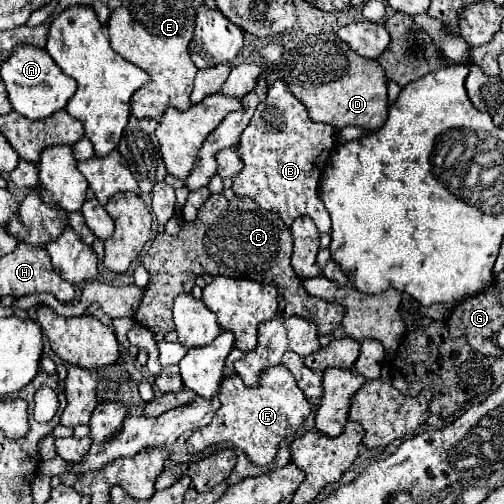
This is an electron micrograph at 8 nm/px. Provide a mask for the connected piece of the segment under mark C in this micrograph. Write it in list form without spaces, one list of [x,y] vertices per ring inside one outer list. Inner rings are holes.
[[[210,195],[210,199],[198,209],[198,217],[192,223],[182,223],[178,235],[158,233],[150,245],[142,265],[150,271],[152,279],[144,293],[144,299],[134,313],[134,319],[152,329],[154,333],[170,333],[176,329],[172,323],[172,303],[178,293],[190,293],[196,275],[226,275],[254,279],[258,283],[274,283],[278,289],[278,313],[280,317],[298,315],[318,325],[320,335],[330,335],[344,319],[344,307],[314,299],[306,293],[302,281],[294,275],[290,265],[292,235],[284,221],[248,197],[234,197],[228,201],[224,195]]]

